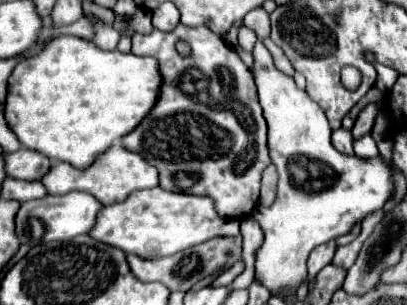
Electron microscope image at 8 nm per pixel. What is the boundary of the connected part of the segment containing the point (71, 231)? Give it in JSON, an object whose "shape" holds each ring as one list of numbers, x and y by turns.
{"shape":[[69,192,63,196,45,196,41,200,23,202,17,212,17,236,21,242,67,242,75,236,89,234,95,226,97,212,103,204,87,192]]}

